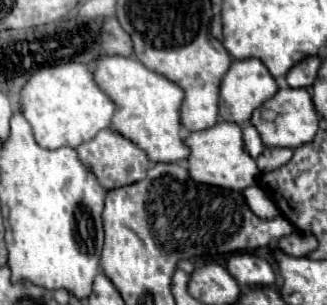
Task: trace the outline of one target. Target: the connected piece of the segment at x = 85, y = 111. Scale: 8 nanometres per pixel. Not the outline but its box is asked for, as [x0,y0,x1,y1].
[19,63,115,149]

